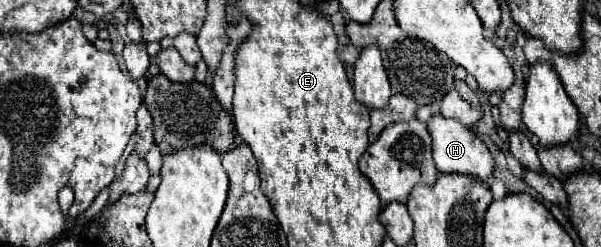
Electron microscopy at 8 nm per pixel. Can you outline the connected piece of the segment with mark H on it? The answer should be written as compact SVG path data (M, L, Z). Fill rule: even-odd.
M432 114L432 118L426 122L428 132L432 136L432 156L436 162L436 168L444 174L458 172L458 174L470 174L478 176L482 182L488 182L492 172L494 172L494 160L492 154L488 152L486 144L476 136L470 128L462 126L458 120L444 118L442 114Z

